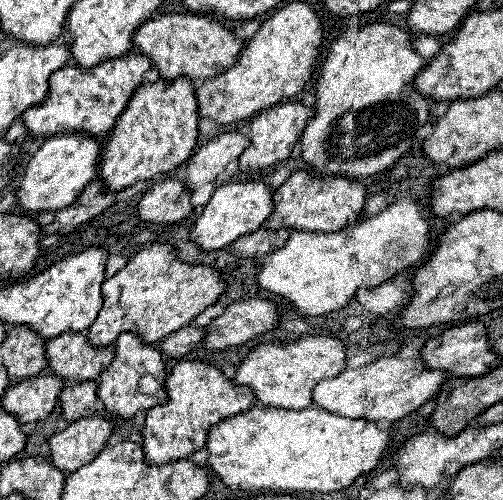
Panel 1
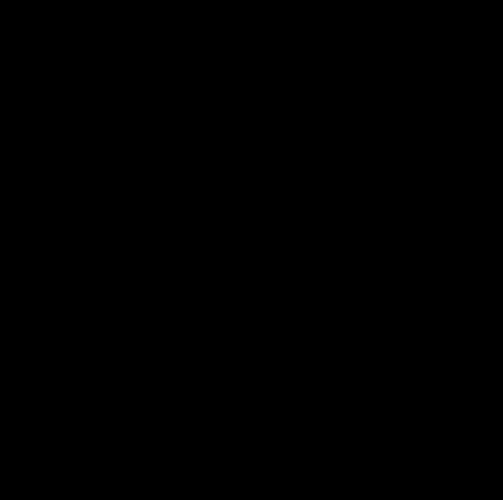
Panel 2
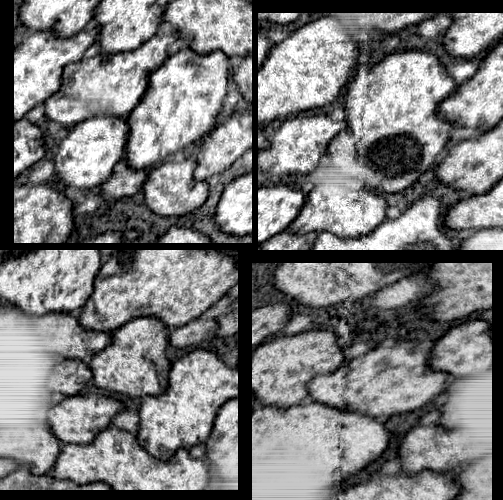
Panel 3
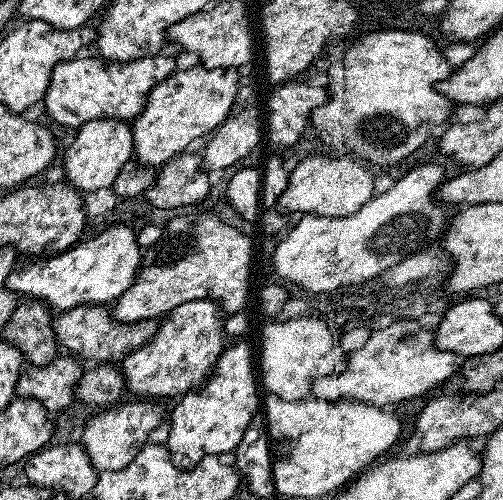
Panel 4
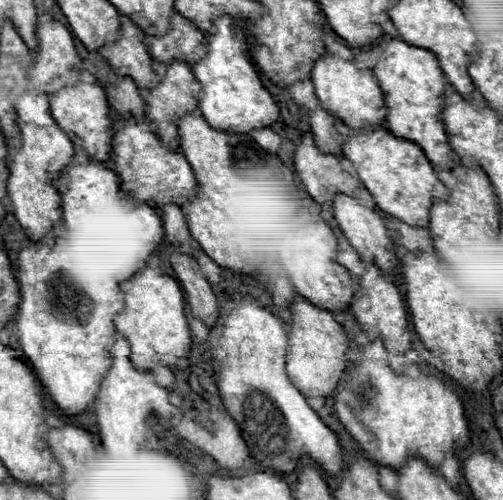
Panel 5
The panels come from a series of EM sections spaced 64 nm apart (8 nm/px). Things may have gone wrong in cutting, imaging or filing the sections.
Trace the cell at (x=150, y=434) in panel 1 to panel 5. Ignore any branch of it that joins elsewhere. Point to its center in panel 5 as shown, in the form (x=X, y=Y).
(x=90, y=195)

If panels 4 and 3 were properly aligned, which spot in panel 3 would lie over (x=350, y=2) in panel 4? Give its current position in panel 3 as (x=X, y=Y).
(x=377, y=32)

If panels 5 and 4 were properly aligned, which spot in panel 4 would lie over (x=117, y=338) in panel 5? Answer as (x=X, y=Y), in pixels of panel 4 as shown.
(x=318, y=390)

